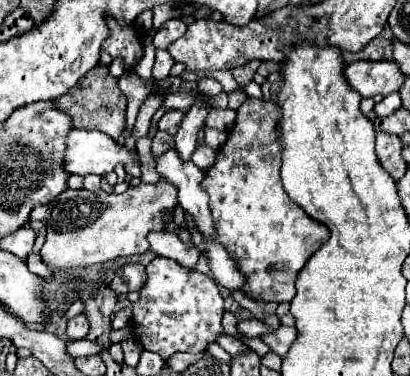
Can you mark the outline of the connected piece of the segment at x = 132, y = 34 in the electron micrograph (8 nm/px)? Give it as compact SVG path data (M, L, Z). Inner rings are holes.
M106 16L106 24L110 28L110 36L102 44L102 52L108 52L112 58L122 58L124 72L132 72L144 56L140 30L136 28L136 24L122 26L120 22L116 22L116 18L110 16Z

